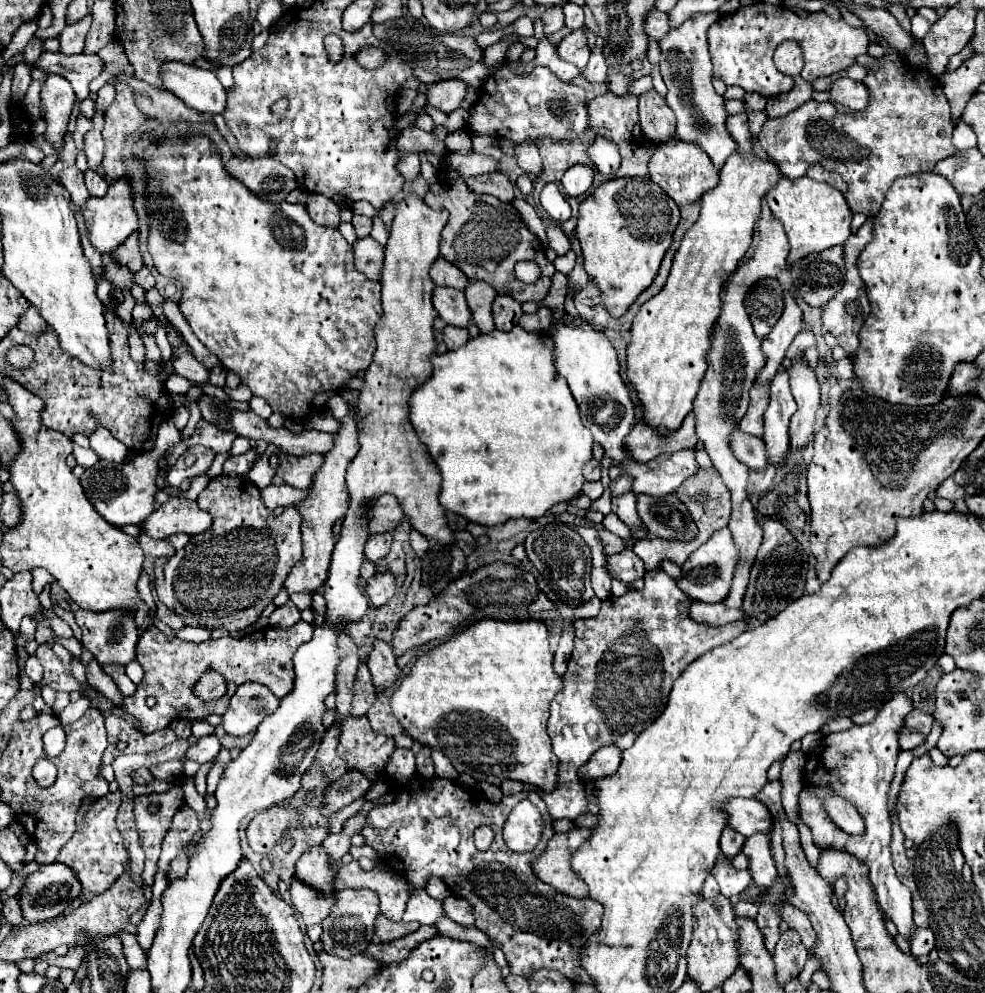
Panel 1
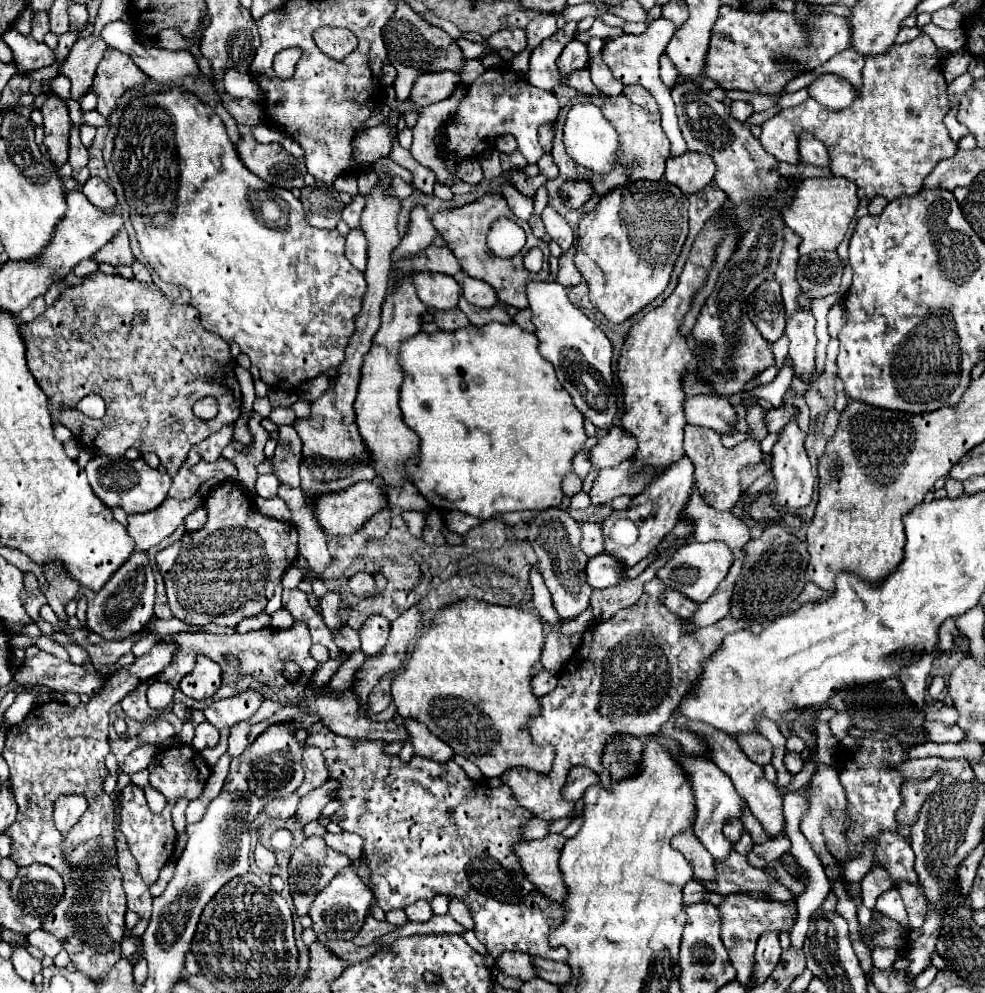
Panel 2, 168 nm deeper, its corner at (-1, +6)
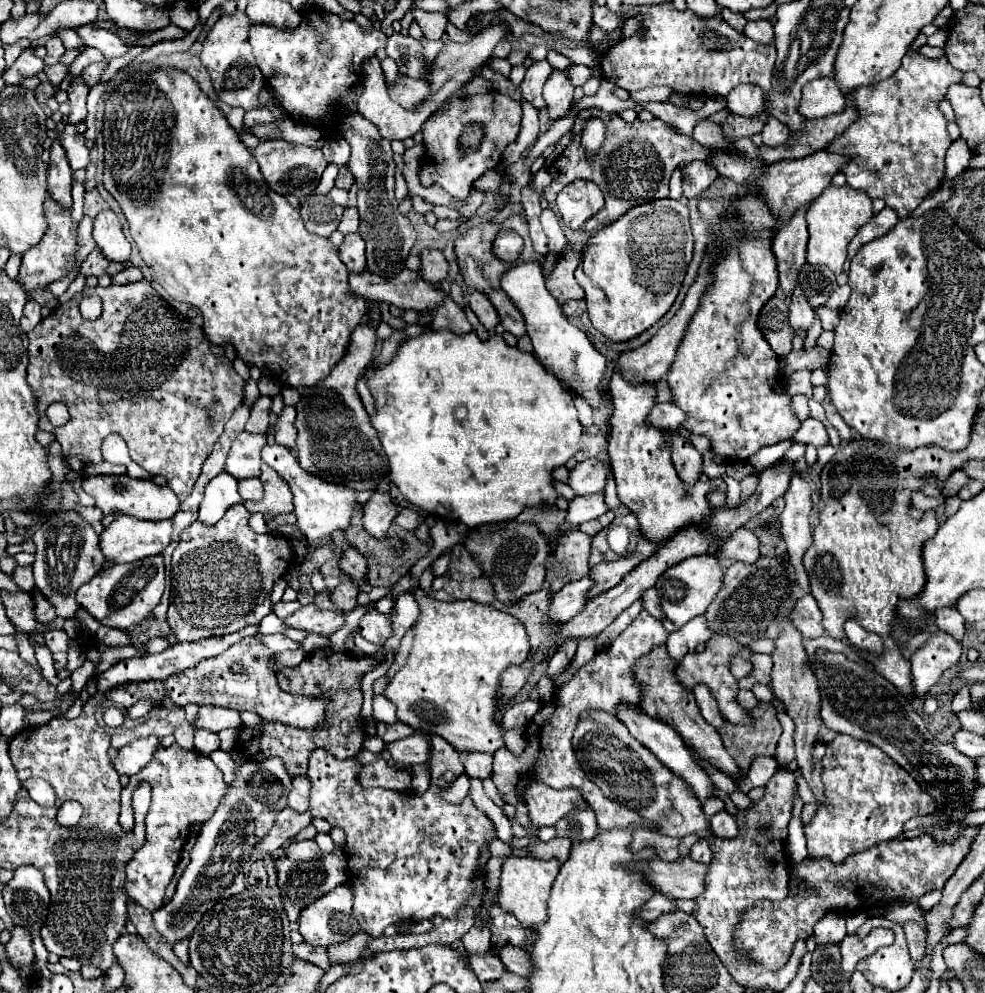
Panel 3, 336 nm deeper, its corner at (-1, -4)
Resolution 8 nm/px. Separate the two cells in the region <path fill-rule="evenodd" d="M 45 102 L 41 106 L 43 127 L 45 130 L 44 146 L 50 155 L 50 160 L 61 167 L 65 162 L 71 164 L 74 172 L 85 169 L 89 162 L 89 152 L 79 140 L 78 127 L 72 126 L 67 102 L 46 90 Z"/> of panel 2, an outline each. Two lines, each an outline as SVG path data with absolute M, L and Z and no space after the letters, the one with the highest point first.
M46 90L45 102L41 106L43 114L43 127L45 130L44 146L50 155L50 160L61 167L68 162L69 138L72 128L70 112L67 110L67 102L55 95L54 92Z
M72 126L69 138L69 153L68 153L68 163L71 164L71 168L74 172L85 169L89 162L89 152L86 146L79 140L79 130L78 127Z

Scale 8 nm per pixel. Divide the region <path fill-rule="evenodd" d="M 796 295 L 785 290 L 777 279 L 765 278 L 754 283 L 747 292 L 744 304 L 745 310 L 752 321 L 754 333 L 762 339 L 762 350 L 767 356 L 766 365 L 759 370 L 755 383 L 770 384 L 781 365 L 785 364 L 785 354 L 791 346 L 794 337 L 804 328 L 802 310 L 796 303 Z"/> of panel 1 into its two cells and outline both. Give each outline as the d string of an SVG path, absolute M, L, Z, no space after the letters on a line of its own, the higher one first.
M765 278L754 283L747 292L744 304L745 310L752 321L754 333L763 339L784 311L785 289L777 279Z
M785 290L784 311L774 328L762 339L762 350L767 356L766 365L759 370L755 383L770 384L781 365L794 337L804 328L802 310L796 303L796 295Z

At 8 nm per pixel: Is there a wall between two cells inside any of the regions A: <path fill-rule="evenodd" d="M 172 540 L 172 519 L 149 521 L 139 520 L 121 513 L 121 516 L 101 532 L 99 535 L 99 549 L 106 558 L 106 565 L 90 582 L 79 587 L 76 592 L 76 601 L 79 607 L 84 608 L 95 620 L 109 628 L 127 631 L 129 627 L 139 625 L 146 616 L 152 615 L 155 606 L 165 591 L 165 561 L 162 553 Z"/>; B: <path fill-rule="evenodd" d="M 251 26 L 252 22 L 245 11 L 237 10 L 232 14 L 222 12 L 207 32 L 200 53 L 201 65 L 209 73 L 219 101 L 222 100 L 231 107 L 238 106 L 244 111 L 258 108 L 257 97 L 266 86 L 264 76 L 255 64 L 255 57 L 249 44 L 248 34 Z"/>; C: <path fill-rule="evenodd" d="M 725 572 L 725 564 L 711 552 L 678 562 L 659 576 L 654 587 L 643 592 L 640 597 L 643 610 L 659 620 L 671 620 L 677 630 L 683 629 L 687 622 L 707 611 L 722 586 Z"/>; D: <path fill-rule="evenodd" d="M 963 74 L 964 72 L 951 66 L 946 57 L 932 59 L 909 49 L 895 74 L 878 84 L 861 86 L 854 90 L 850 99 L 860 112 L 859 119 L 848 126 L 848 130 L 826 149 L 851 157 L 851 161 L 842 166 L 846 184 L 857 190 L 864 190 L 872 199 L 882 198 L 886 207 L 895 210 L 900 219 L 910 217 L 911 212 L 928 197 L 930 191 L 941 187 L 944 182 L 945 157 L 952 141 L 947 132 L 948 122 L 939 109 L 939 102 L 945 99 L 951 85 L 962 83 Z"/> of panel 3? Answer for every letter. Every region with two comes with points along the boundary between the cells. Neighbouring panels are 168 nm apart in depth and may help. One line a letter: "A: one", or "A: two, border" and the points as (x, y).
A: two, border (161, 554), (154, 553), (130, 562), (107, 562)
B: one
C: two, border (654, 586), (659, 601), (659, 608), (664, 617)
D: one

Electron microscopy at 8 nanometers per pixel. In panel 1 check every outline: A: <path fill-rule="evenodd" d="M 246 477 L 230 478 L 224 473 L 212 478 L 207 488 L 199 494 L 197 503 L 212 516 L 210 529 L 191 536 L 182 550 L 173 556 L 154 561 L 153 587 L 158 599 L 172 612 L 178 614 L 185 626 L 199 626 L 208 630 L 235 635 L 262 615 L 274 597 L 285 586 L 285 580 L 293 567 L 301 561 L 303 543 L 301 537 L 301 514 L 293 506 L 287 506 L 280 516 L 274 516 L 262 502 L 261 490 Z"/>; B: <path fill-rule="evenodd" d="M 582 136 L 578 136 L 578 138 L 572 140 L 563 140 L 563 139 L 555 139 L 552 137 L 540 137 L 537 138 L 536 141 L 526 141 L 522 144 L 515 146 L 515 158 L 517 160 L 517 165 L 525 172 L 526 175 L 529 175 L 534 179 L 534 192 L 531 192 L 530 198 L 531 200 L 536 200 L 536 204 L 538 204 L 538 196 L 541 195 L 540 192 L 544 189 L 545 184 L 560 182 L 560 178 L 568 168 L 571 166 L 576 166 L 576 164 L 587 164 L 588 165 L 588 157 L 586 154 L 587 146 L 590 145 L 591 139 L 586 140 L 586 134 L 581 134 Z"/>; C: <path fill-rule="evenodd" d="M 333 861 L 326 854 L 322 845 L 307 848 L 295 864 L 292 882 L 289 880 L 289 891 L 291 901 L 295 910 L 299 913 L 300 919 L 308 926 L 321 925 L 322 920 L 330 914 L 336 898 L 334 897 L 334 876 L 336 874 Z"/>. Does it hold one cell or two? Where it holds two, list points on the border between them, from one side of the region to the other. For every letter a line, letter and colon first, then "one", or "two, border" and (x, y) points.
A: one
B: two, border (535, 141), (542, 164), (542, 172), (533, 178)
C: two, border (293, 875), (323, 895), (333, 893)

